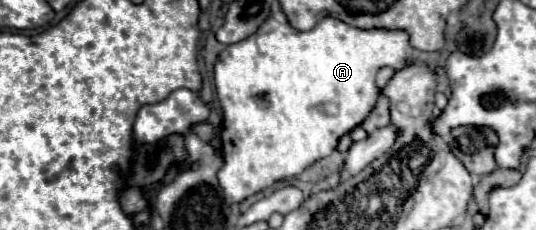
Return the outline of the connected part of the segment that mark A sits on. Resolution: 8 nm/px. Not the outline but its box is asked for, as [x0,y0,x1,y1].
[214,16,414,204]

